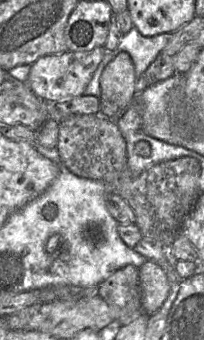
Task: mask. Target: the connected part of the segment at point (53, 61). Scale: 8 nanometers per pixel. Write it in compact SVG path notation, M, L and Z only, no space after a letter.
M98 47L91 51L45 55L30 65L27 85L38 97L50 103L83 95L106 50Z

